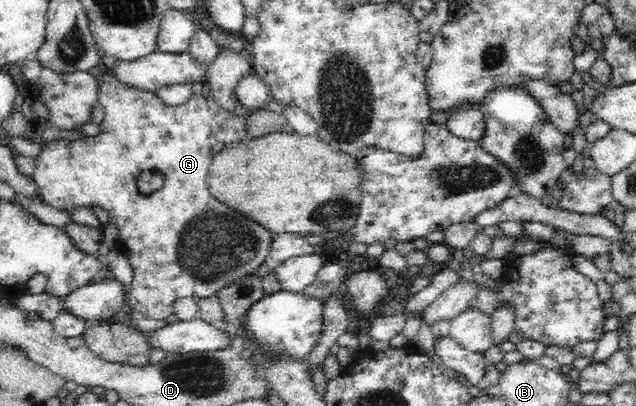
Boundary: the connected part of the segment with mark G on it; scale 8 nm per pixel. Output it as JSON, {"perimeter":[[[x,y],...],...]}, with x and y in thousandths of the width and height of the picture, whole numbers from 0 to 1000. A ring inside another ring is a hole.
{"perimeter":[[[171,180],[159,190],[154,251],[164,264],[156,330],[115,347],[93,342],[69,352],[53,392],[50,438],[64,495],[86,515],[159,510],[171,525],[171,547],[184,574],[181,603],[197,618],[209,660],[198,761],[217,766],[230,786],[259,788],[275,771],[275,746],[285,736],[340,734],[357,707],[401,680],[407,658],[425,640],[431,574],[410,559],[410,549],[392,530],[366,520],[329,468],[329,411],[338,387],[335,362],[338,352],[365,357],[390,345],[384,288],[347,268],[330,232],[300,234],[294,254],[278,264],[259,259],[242,224],[197,209],[181,182]],[[231,419],[255,426],[258,451],[253,466],[228,480],[219,473],[215,441]]]}

